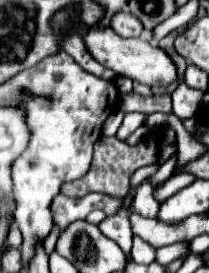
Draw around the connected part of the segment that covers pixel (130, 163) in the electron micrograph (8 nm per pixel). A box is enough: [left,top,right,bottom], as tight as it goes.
[61,130,161,198]

